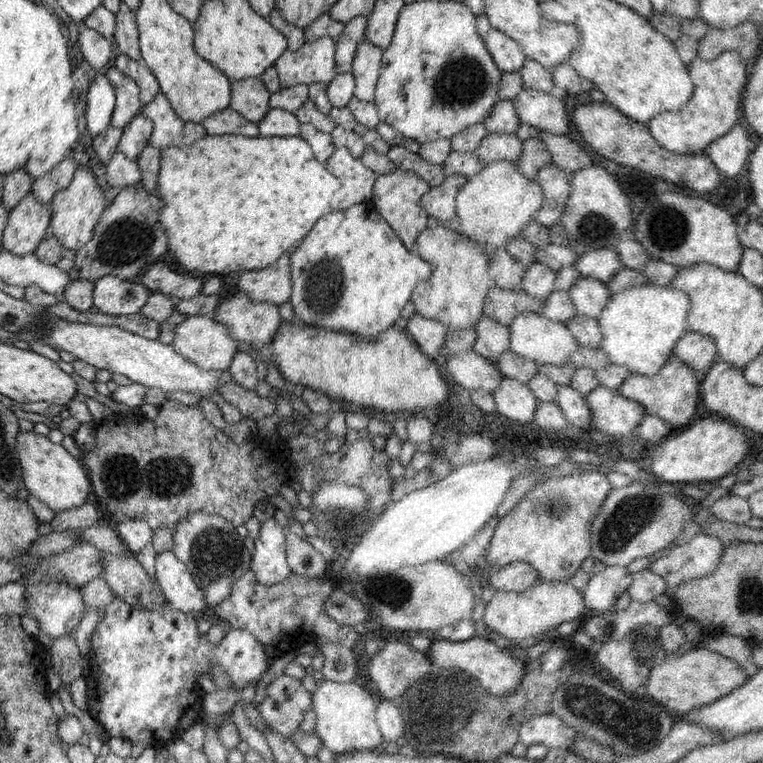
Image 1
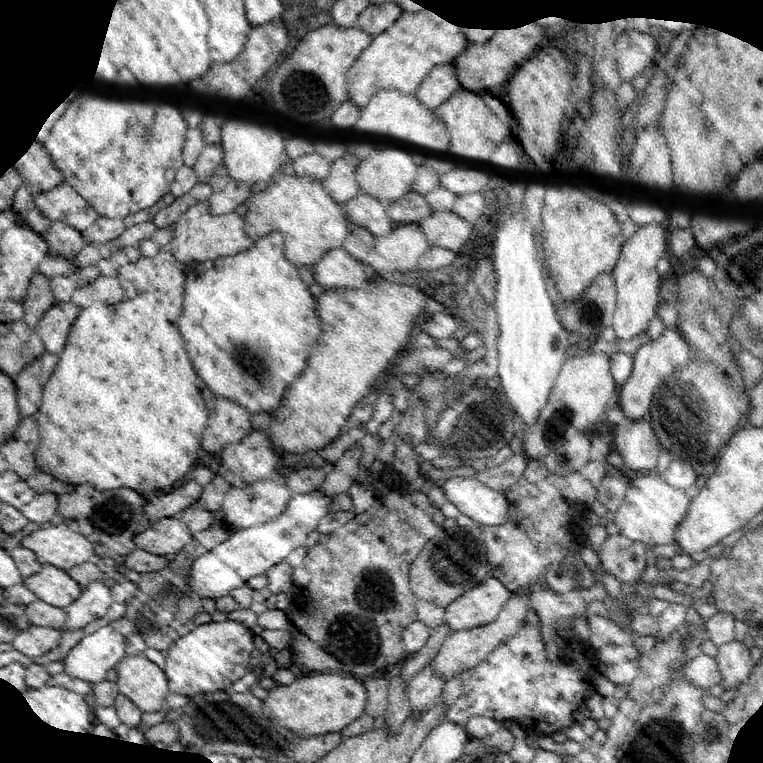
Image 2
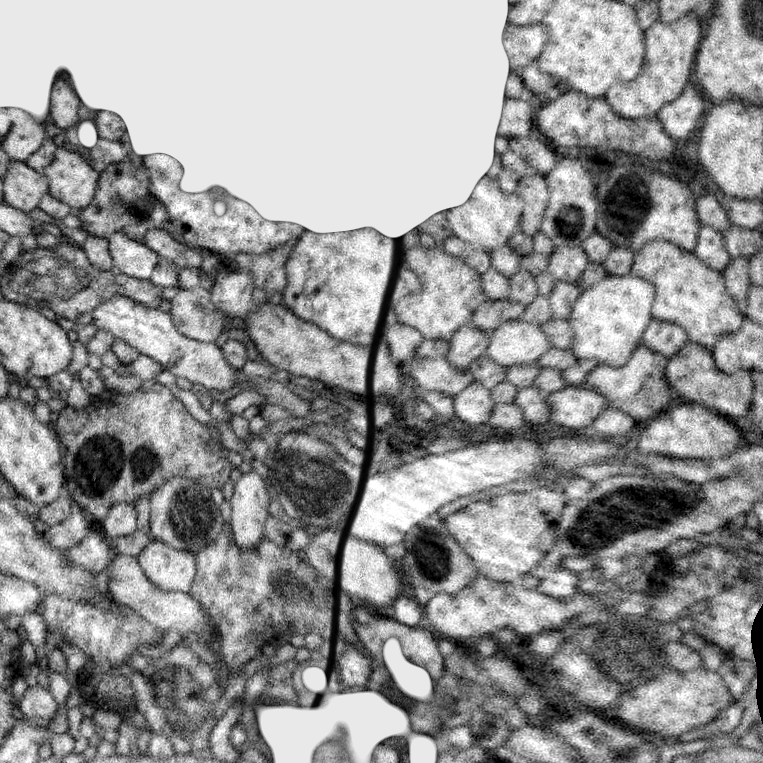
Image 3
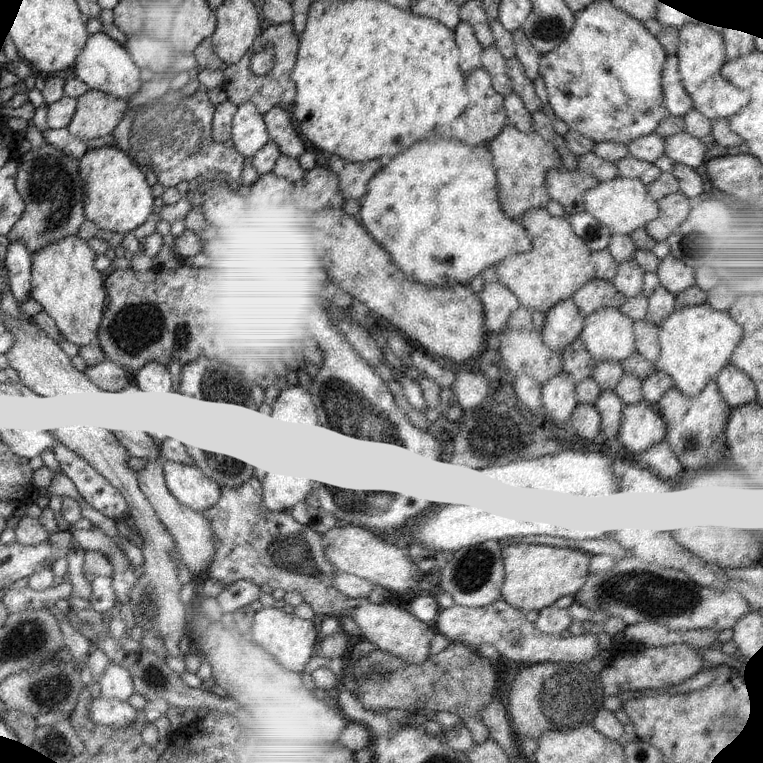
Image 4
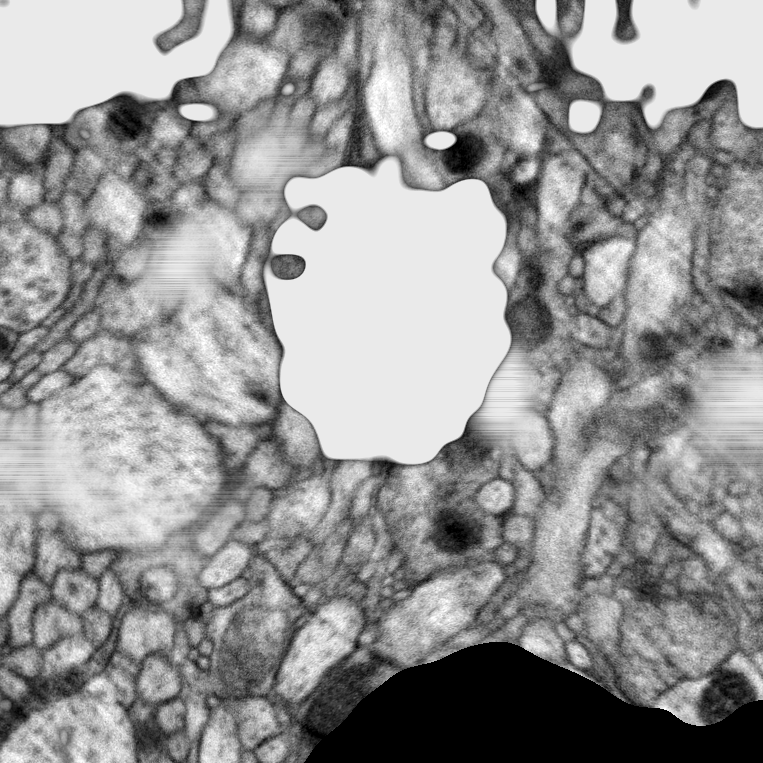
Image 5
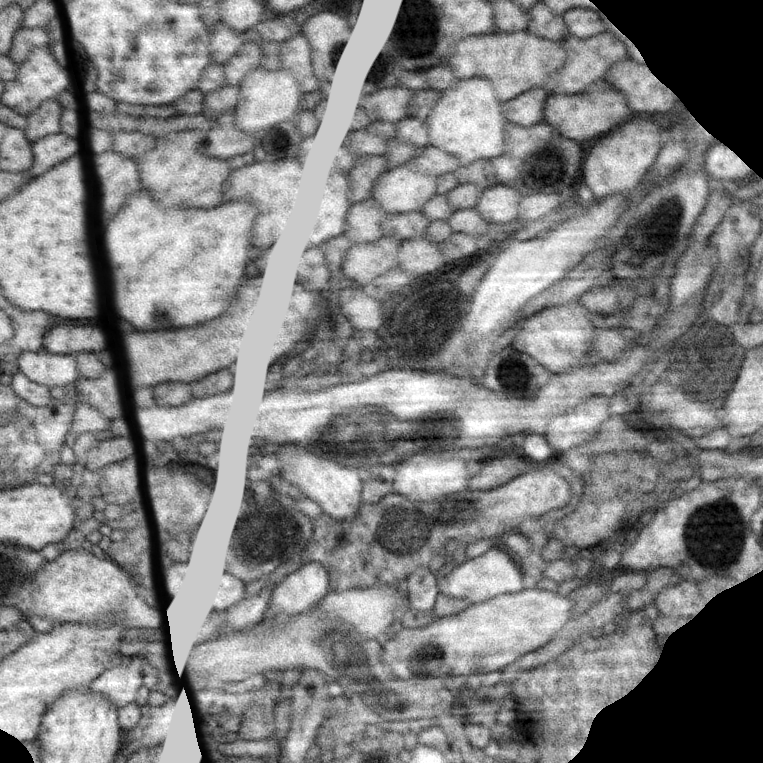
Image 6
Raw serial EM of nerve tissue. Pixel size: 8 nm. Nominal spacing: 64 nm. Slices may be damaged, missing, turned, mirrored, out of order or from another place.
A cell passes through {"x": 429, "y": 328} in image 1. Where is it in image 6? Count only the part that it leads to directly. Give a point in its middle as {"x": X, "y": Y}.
{"x": 309, "y": 267}

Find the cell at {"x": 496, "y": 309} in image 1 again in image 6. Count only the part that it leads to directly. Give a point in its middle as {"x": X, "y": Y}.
{"x": 367, "y": 168}

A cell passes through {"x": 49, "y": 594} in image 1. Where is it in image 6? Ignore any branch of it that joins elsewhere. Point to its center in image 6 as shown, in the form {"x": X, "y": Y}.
{"x": 160, "y": 726}

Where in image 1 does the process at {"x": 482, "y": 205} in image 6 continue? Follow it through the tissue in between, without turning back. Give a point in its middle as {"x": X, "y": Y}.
{"x": 617, "y": 417}

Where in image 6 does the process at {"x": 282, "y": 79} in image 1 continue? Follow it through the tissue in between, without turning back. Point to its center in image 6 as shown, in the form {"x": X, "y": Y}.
{"x": 40, "y": 77}

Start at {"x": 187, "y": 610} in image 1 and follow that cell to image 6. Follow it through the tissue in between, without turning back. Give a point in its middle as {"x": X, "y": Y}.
{"x": 297, "y": 593}

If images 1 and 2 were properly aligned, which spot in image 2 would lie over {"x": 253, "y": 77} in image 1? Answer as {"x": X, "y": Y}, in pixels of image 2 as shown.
{"x": 0, "y": 329}

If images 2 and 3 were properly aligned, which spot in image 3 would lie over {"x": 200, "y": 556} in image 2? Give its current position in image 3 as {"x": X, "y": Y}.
{"x": 130, "y": 292}

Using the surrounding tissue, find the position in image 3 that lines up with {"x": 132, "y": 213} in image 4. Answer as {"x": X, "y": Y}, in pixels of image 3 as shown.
{"x": 50, "y": 354}

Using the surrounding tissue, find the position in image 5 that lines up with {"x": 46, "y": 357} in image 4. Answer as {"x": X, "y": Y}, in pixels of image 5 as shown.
{"x": 533, "y": 592}

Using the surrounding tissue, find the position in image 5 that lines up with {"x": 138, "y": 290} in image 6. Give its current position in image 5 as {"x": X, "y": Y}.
{"x": 229, "y": 397}

